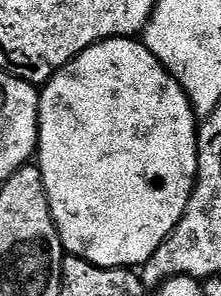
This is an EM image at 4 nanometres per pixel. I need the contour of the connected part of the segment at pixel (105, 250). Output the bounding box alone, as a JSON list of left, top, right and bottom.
[37,37,199,269]

